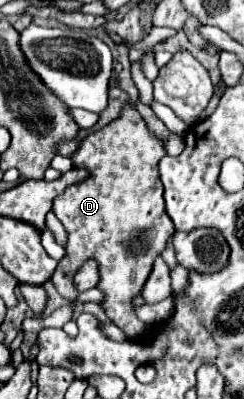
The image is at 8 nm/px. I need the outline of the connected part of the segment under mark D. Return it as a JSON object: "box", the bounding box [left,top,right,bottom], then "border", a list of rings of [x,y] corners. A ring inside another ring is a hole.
{"box":[52,105,176,339],"border":[[[124,105],[124,111],[116,121],[80,143],[72,161],[76,167],[88,169],[90,177],[68,187],[52,207],[54,215],[68,231],[68,255],[58,263],[52,275],[58,293],[70,303],[76,301],[78,291],[74,273],[80,269],[82,261],[98,261],[100,281],[96,287],[104,293],[100,307],[130,339],[142,339],[142,333],[150,335],[152,331],[136,317],[132,299],[140,295],[154,259],[164,251],[166,241],[176,231],[164,209],[164,189],[158,177],[158,161],[164,155],[164,143],[150,133],[142,115],[132,105]]]}

